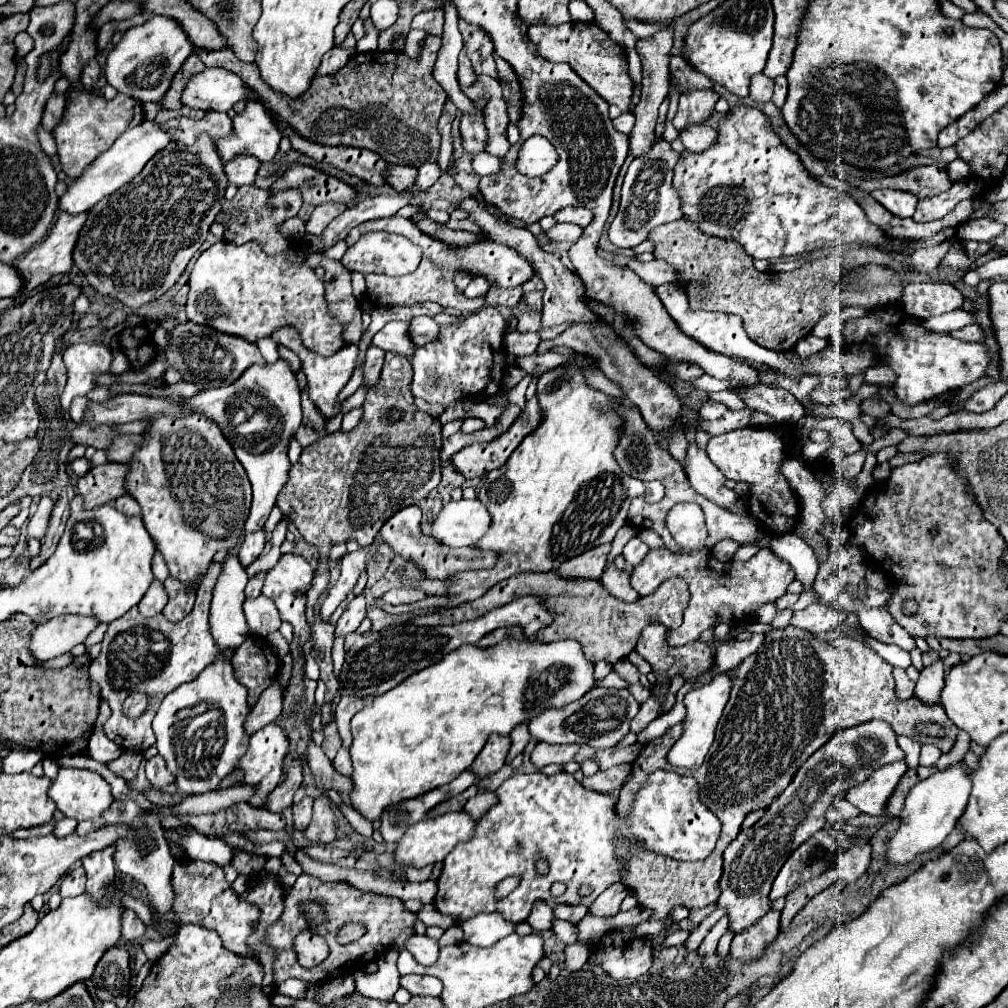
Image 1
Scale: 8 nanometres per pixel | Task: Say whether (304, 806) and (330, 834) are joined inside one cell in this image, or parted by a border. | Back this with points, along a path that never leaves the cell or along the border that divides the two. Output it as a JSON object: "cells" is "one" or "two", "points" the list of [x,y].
{"cells":"two","points":[[303,831],[308,827],[308,824],[310,824],[310,822],[312,821],[313,805],[315,800]]}

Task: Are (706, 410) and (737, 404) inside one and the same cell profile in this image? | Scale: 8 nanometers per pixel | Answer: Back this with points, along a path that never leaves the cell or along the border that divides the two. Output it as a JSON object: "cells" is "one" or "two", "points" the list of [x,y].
{"cells":"two","points":[[706,396],[708,398],[716,400],[716,402],[722,402],[725,406],[727,406],[727,408],[729,408],[729,410]]}

